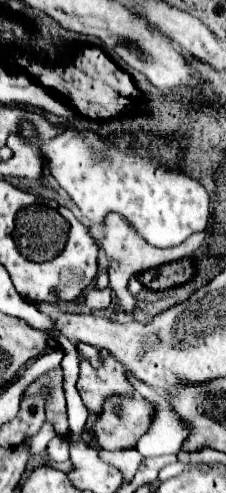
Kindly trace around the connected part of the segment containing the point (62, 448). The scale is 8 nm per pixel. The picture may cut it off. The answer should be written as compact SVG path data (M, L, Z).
M56 436L53 438L48 446L47 451L51 459L56 462L64 462L68 460L70 456L69 442L66 438Z

